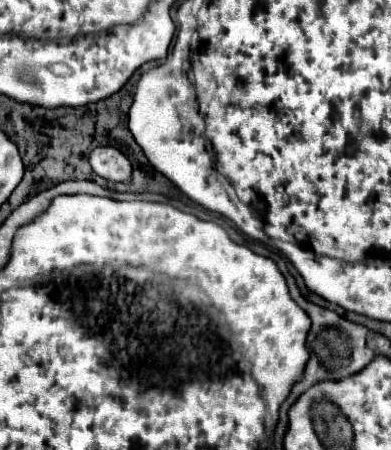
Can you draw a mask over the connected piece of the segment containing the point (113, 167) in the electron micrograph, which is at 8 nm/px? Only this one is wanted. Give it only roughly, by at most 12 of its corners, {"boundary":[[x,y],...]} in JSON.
{"boundary":[[115,147],[89,153],[93,171],[107,181],[129,181],[131,163]]}

